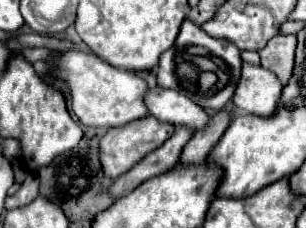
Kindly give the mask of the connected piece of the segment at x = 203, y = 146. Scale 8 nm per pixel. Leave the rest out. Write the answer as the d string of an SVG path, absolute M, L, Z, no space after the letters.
M220 111L212 119L214 119L214 123L210 123L210 127L206 127L206 131L196 131L192 135L192 139L184 145L182 155L180 155L182 163L198 165L198 163L202 163L208 157L212 147L218 143L218 139L226 131L228 121L230 121L230 113L228 111Z

